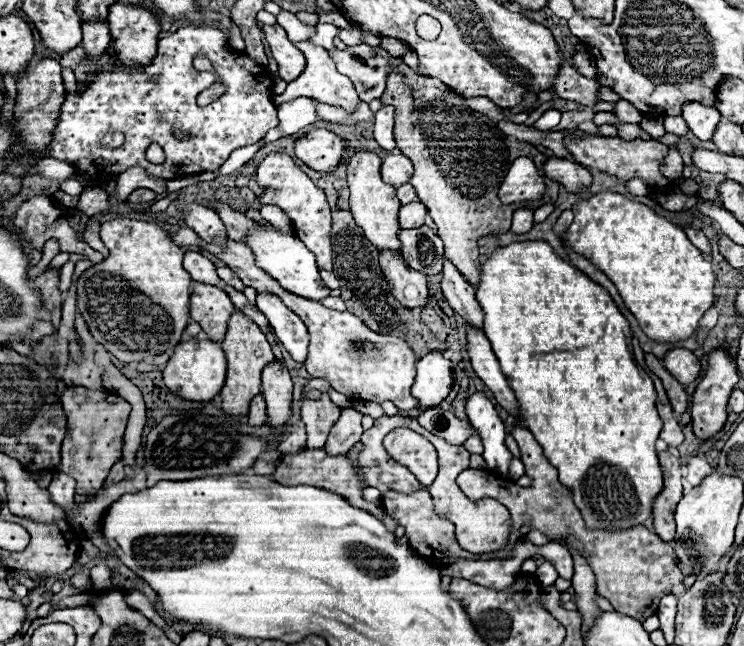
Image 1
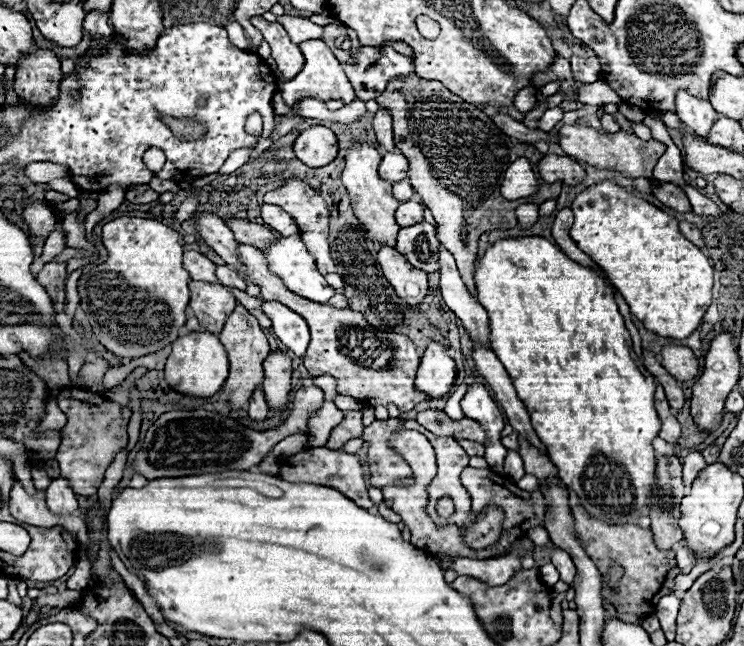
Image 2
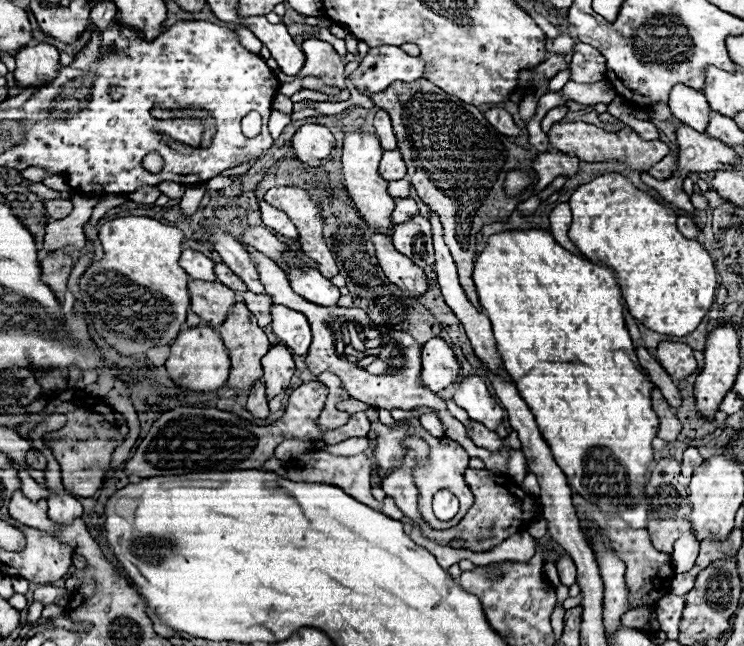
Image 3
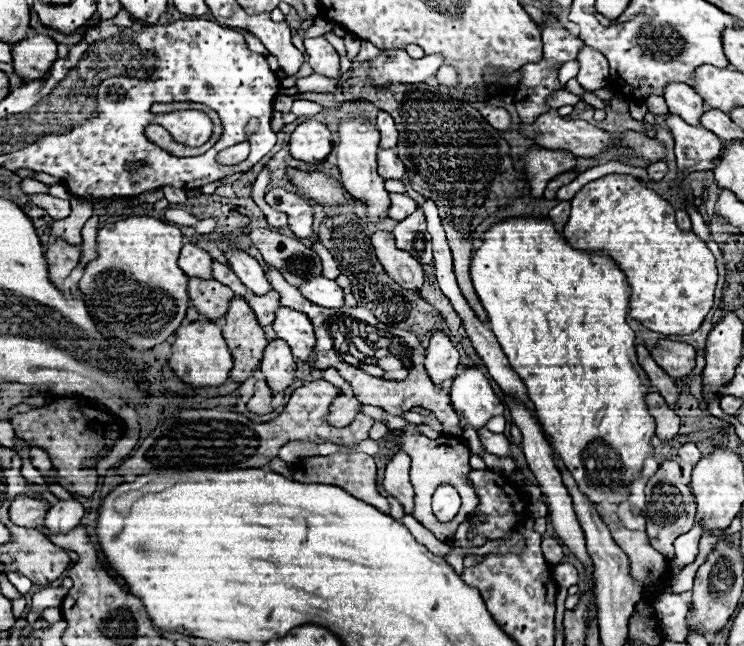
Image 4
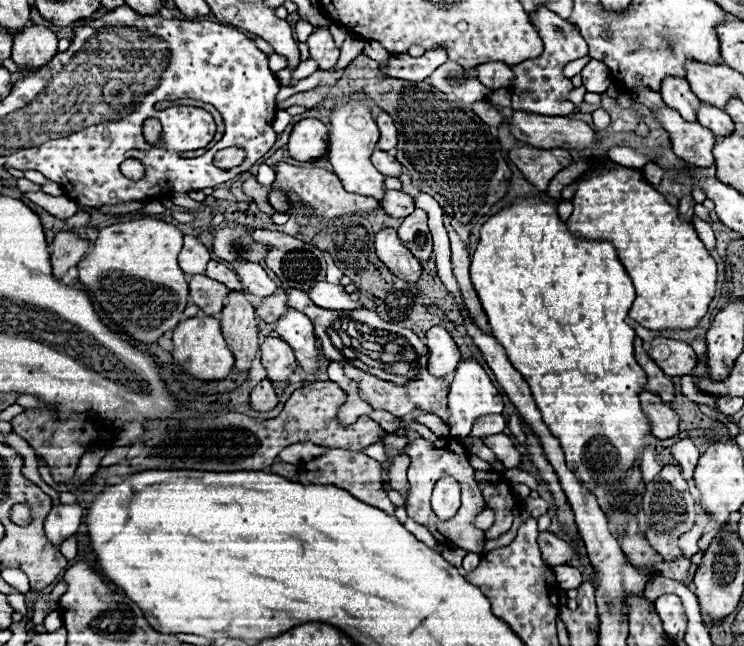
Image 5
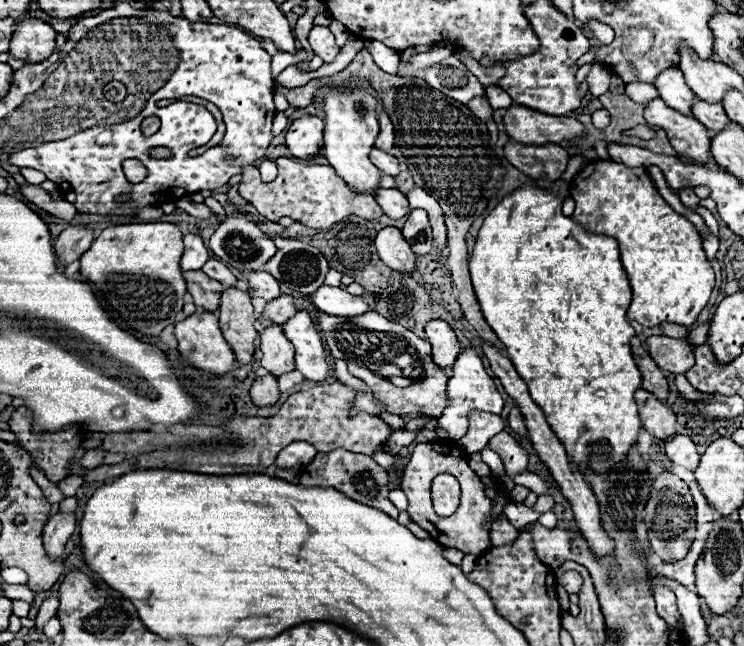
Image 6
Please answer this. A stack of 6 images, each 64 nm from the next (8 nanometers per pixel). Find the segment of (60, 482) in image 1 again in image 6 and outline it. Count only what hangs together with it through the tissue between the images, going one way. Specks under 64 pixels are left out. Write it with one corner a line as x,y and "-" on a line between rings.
54,514
50,522
44,526
44,550
52,560
64,560
64,544
74,534
76,516
74,514

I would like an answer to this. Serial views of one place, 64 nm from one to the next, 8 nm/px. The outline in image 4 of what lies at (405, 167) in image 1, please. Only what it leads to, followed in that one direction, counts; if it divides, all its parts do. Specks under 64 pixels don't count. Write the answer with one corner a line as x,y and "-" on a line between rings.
378,150
376,164
378,164
378,174
384,180
390,180
390,178
400,180
404,176
404,172
406,172
404,164
398,160
398,156
396,156
394,150

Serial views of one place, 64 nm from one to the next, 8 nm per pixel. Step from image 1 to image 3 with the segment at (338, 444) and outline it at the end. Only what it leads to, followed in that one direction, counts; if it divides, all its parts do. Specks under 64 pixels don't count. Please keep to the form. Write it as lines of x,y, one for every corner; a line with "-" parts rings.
314,380
298,386
288,400
286,412
280,420
268,426
254,426
244,418
238,418
230,412
222,412
216,408
176,408
172,412
164,412
136,454
124,464
126,474
134,474
140,478
148,476
178,476
192,472
228,472
228,470
248,470
262,468
268,458
274,456
274,450
280,442
288,438
308,438
312,442
324,440
326,444
338,444
348,438
364,438
370,430
370,420
364,412
352,414
348,424
334,430
320,430
316,418
324,410
328,398
328,388

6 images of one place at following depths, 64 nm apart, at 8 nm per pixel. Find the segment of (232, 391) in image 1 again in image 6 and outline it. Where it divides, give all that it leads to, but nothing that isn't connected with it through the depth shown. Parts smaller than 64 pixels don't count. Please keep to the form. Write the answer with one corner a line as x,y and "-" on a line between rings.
226,288
220,300
220,330
236,354
238,364
248,364
254,356
254,308
248,292

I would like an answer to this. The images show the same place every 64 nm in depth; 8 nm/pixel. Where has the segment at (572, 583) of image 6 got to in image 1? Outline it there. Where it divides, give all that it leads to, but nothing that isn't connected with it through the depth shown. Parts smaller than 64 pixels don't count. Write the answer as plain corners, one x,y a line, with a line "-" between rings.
548,542
538,548
538,554
542,554
548,562
554,564
560,578
572,579
574,574
573,559
567,548
558,542

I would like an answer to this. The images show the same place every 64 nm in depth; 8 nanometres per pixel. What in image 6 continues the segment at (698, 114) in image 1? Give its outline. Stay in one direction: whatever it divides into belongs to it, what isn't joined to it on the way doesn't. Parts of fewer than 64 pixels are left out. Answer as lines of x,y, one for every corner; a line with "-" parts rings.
664,68
656,76
654,86
660,92
660,98
668,102
668,106
680,110
682,114
692,114
692,98
696,94
686,86
682,72
678,68

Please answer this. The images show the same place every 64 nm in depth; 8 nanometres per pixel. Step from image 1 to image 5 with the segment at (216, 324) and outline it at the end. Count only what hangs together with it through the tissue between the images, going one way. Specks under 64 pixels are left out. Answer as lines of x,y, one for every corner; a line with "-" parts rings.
192,274
188,276
188,286
190,286
190,296
194,304
204,312
204,314
218,314
222,310
222,304
228,296
228,288
204,274

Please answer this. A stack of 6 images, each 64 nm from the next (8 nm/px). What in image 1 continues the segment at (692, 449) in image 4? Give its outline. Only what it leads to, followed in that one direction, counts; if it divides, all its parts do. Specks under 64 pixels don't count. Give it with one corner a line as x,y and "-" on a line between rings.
690,456
686,468
688,468
686,480
688,480
692,486
698,486
698,484
700,484
700,478
704,478
704,474
712,472
712,466
710,466
704,458
700,458
700,456

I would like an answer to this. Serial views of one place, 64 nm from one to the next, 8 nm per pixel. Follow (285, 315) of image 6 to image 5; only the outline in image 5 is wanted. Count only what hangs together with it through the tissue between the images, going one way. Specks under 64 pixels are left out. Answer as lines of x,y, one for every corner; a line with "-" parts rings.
278,290
272,298
264,298
262,306
256,310
258,318
264,322
278,322
284,316
284,312
288,310
286,300
288,300
288,296
284,294
284,290

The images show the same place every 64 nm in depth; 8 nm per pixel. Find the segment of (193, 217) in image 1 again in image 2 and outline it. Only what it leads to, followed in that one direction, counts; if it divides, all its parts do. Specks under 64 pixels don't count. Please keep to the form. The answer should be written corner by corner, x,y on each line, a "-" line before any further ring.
196,214
196,230
206,240
206,244
222,256
222,260
238,272
244,272
246,266
238,258
238,242
234,240
232,230
216,214

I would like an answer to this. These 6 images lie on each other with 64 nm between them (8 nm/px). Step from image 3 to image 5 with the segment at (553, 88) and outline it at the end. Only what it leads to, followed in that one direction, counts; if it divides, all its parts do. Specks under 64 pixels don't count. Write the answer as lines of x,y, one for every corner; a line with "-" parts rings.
589,56
582,57
581,59
574,60
572,62
569,62
565,67
564,67
564,76
567,78
572,78
573,76
579,74
584,66
588,63
589,61

